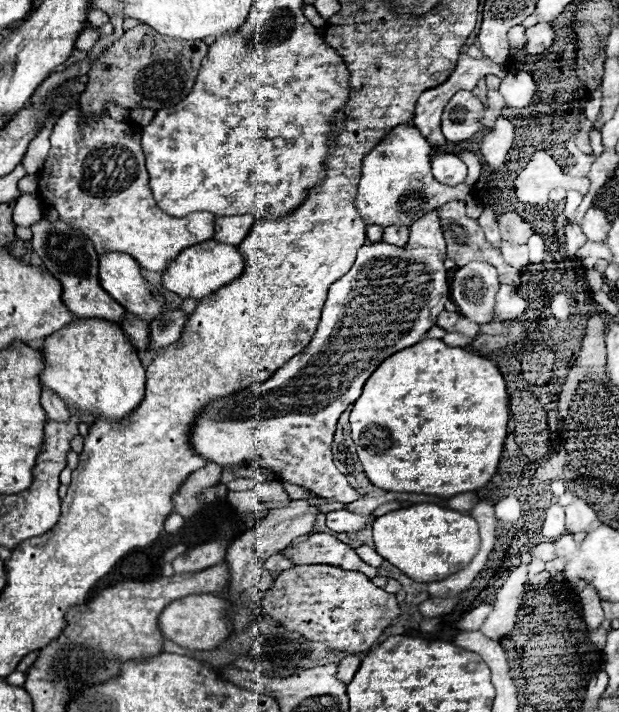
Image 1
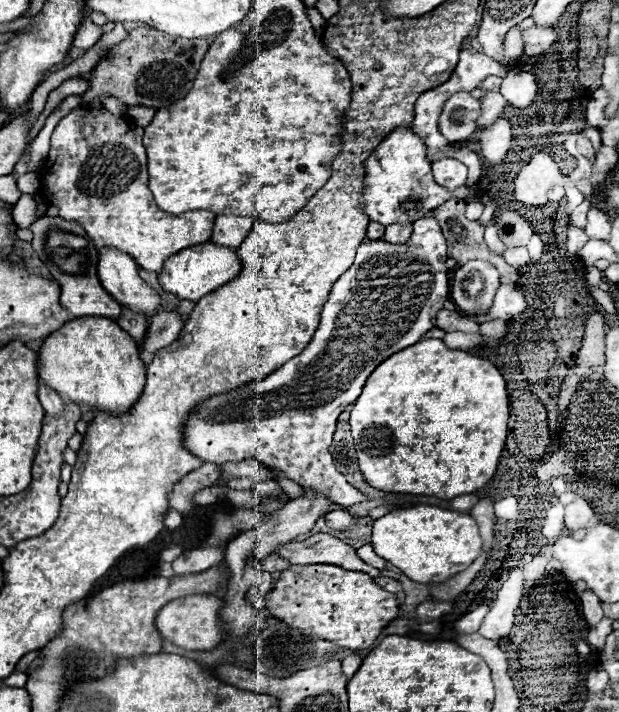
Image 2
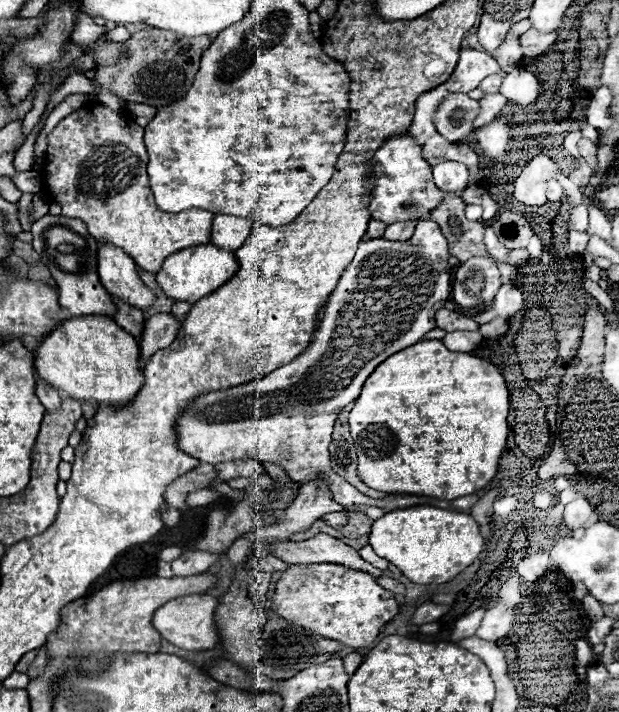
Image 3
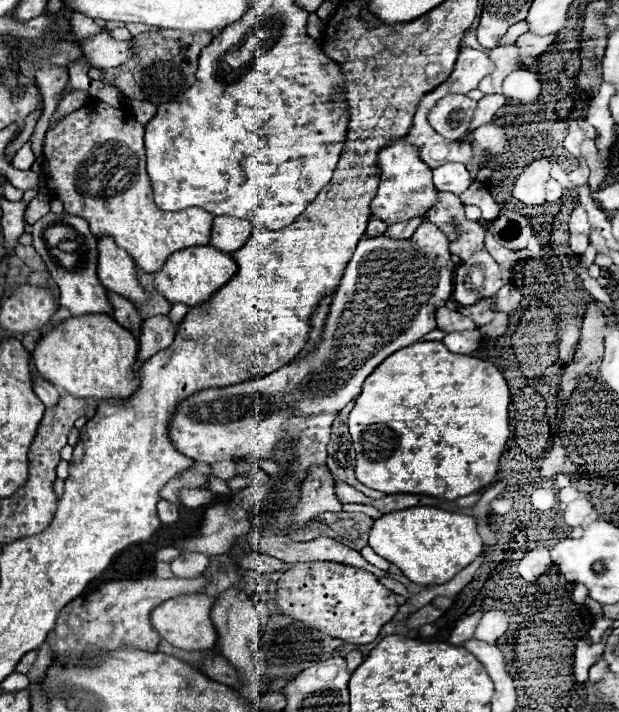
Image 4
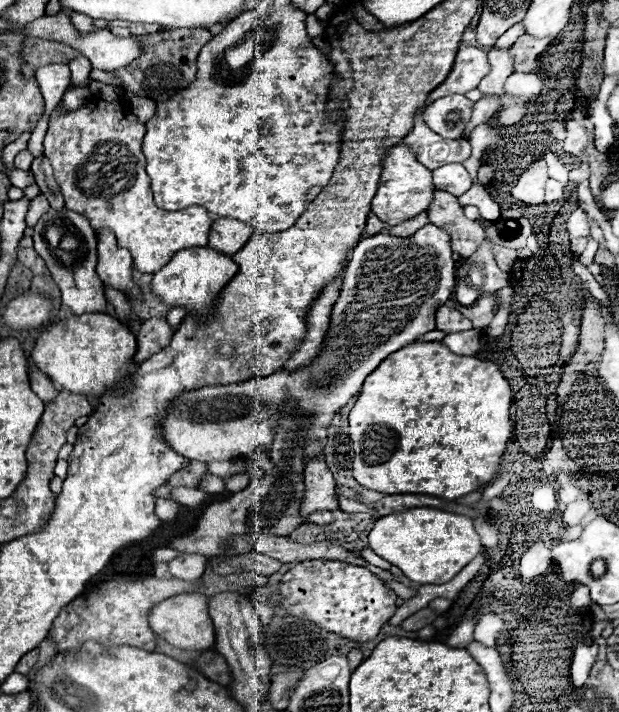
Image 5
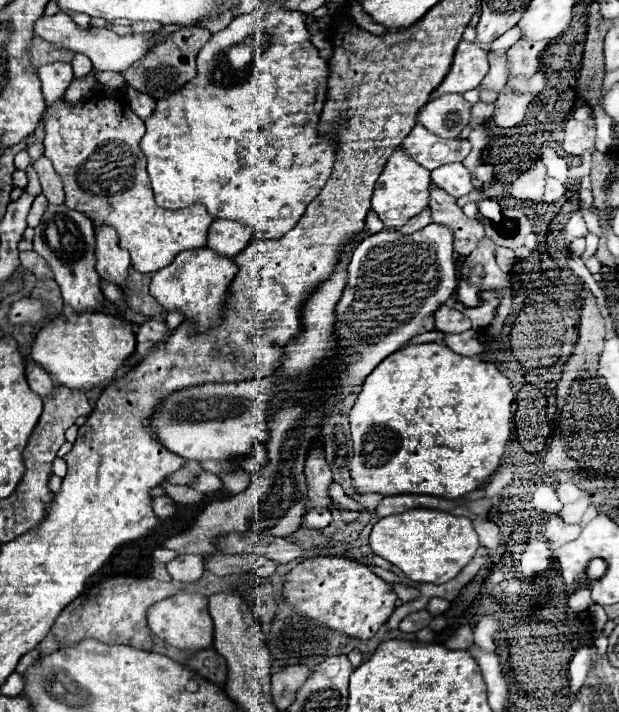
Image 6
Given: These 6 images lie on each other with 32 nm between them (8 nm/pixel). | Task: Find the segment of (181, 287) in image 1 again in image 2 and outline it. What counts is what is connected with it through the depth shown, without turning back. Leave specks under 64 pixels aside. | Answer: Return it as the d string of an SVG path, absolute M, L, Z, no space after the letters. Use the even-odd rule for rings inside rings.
M206 242L200 246L190 246L174 256L170 256L164 262L164 268L160 270L158 280L160 280L160 286L168 294L174 294L180 300L198 302L202 296L206 296L206 294L218 290L220 286L224 286L226 282L230 282L234 276L238 276L238 272L240 272L240 258L238 258L236 250Z

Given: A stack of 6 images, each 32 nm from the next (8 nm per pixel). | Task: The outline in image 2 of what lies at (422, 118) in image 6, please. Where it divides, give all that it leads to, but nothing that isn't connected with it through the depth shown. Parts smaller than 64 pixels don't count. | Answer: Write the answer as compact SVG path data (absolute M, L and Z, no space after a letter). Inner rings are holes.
M458 92L444 102L444 108L438 118L438 128L448 142L460 142L478 130L478 116L480 100L472 98L468 92Z

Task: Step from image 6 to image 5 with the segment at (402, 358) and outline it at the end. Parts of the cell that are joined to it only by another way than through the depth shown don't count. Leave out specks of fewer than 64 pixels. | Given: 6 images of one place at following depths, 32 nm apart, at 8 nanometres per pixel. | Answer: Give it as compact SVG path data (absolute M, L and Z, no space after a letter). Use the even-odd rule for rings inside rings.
M422 342L422 344L410 344L396 354L390 354L366 380L362 386L362 392L350 410L350 438L354 442L354 462L352 462L352 476L354 480L366 488L376 490L382 494L428 494L438 496L446 500L456 500L460 496L466 496L482 486L486 486L498 472L500 458L506 450L506 442L512 436L512 424L510 424L510 404L512 404L512 390L508 380L502 376L502 372L492 362L482 362L472 356L458 356L450 352L440 342Z

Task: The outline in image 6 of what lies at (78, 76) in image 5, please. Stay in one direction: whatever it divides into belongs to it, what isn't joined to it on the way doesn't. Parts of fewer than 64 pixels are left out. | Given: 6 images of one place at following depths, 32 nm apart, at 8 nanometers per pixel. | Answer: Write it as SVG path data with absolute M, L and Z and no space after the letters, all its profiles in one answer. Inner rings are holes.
M80 53L75 54L71 64L74 70L74 78L82 78L86 76L90 72L91 68L93 68L90 59Z

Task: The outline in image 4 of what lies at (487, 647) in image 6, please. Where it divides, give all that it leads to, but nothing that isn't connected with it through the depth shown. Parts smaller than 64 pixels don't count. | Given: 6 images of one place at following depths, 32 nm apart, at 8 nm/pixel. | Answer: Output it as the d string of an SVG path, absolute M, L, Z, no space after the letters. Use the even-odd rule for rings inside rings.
M490 610L480 618L474 638L482 638L482 642L496 642L508 630L508 616L504 610Z

